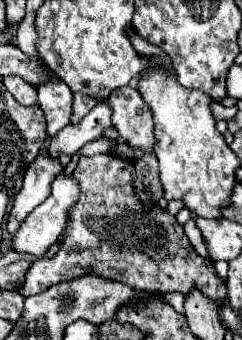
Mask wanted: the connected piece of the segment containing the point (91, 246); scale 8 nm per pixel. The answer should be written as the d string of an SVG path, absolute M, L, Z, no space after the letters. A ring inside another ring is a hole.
M98 154L92 158L80 158L74 178L78 178L82 194L64 228L68 236L56 256L36 260L32 264L26 274L24 288L20 288L22 296L40 294L52 284L94 272L100 276L118 278L138 292L148 294L188 294L192 286L198 286L216 302L226 298L224 282L216 276L212 262L194 252L182 224L178 224L166 210L158 206L146 208L134 198L132 172L134 162L118 156Z

